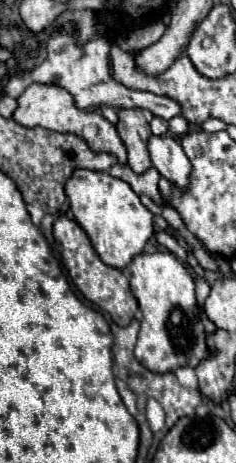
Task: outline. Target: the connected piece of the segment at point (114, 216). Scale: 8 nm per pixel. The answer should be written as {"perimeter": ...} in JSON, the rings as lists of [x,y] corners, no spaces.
{"perimeter":[[[77,168],[65,182],[65,194],[75,222],[87,232],[95,252],[107,266],[125,268],[153,236],[153,214],[141,204],[129,184],[107,172]]]}

